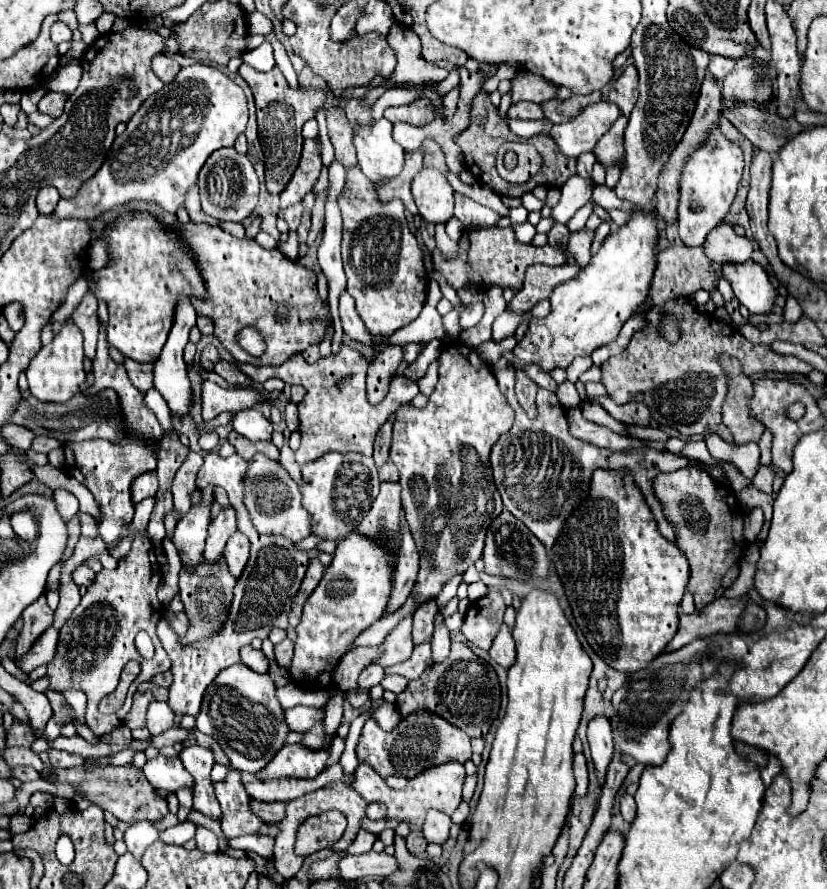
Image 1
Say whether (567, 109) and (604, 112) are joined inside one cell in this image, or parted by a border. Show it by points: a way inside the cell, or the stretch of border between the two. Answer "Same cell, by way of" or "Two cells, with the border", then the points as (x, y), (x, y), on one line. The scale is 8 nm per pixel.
Two cells, with the border (554, 124), (568, 122), (571, 118), (578, 116), (587, 106), (602, 100)

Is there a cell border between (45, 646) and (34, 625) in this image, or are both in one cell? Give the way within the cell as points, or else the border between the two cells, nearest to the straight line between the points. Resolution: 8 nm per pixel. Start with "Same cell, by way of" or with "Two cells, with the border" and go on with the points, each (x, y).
Two cells, with the border (18, 664), (20, 659), (23, 659), (23, 656), (31, 650), (39, 636), (42, 636), (43, 632), (53, 625)

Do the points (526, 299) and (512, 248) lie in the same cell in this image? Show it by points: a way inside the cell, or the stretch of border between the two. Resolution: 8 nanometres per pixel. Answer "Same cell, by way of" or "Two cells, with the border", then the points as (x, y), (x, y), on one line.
Two cells, with the border (516, 293), (522, 290), (524, 275), (526, 274), (527, 268), (529, 266), (535, 264), (542, 264), (557, 267), (566, 264)

